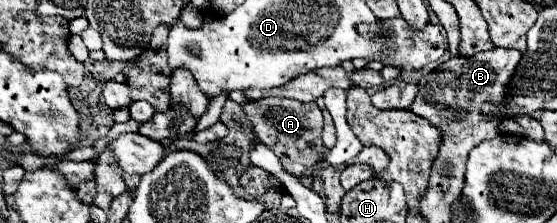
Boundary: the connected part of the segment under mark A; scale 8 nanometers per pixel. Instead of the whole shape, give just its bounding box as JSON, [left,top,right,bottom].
[244,99,324,179]

